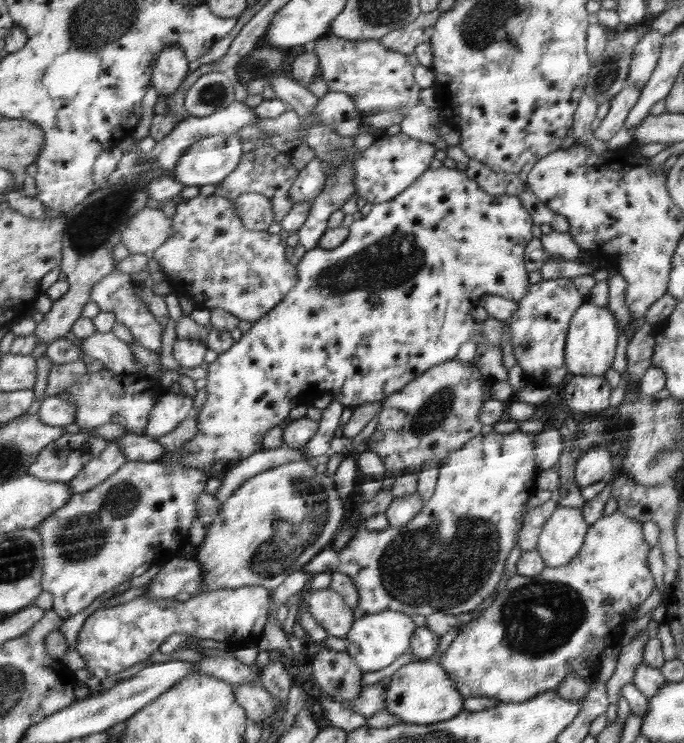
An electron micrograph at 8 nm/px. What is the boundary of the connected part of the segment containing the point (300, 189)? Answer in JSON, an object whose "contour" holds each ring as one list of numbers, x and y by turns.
{"contour":[[312,159,302,170,298,172,296,180,290,186,290,199,294,204,304,201,312,201,326,184,326,175,323,171,323,162,318,159]]}

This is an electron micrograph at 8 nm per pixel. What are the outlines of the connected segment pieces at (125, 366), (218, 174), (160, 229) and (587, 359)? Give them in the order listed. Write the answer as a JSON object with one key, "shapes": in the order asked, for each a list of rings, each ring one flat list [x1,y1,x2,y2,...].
{"shapes":[[[96,332,93,336,84,339,82,349,86,356,99,360,106,369,114,373,137,372,136,354,129,344,119,340,114,334]],[[220,133,202,138,202,140,191,144,190,148,184,152,174,168,174,177,172,178,184,183,184,186,202,187,206,184,217,184,226,180,238,168,243,154,242,139,238,134]],[[148,205,140,210,124,229,122,243,130,253,154,253,174,232,174,219,167,218,161,209]],[[584,303,572,318,567,338,567,368,573,376,602,376,612,368,618,344,618,330,612,311,593,303]]]}

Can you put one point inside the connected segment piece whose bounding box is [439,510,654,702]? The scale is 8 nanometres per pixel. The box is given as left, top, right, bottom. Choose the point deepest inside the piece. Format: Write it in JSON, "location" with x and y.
{"location":[540,629]}

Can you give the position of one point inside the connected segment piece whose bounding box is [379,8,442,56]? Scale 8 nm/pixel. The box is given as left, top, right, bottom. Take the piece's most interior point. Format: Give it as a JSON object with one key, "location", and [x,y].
{"location":[405,39]}

